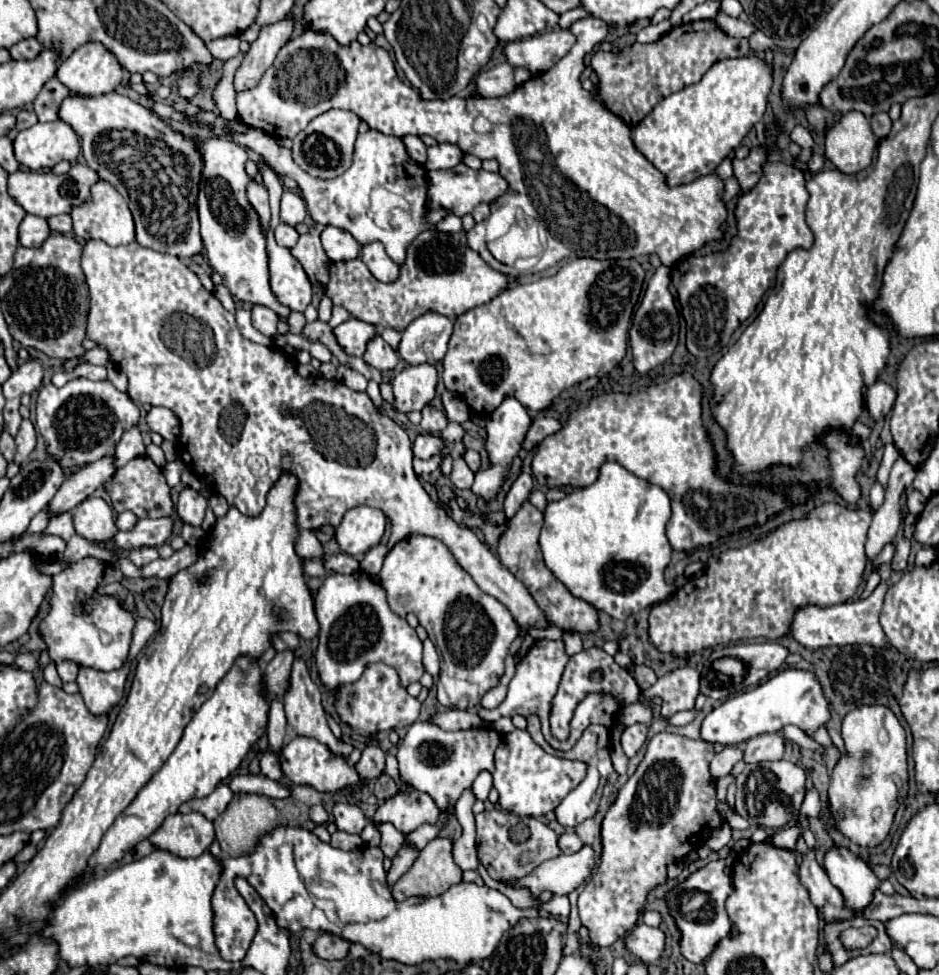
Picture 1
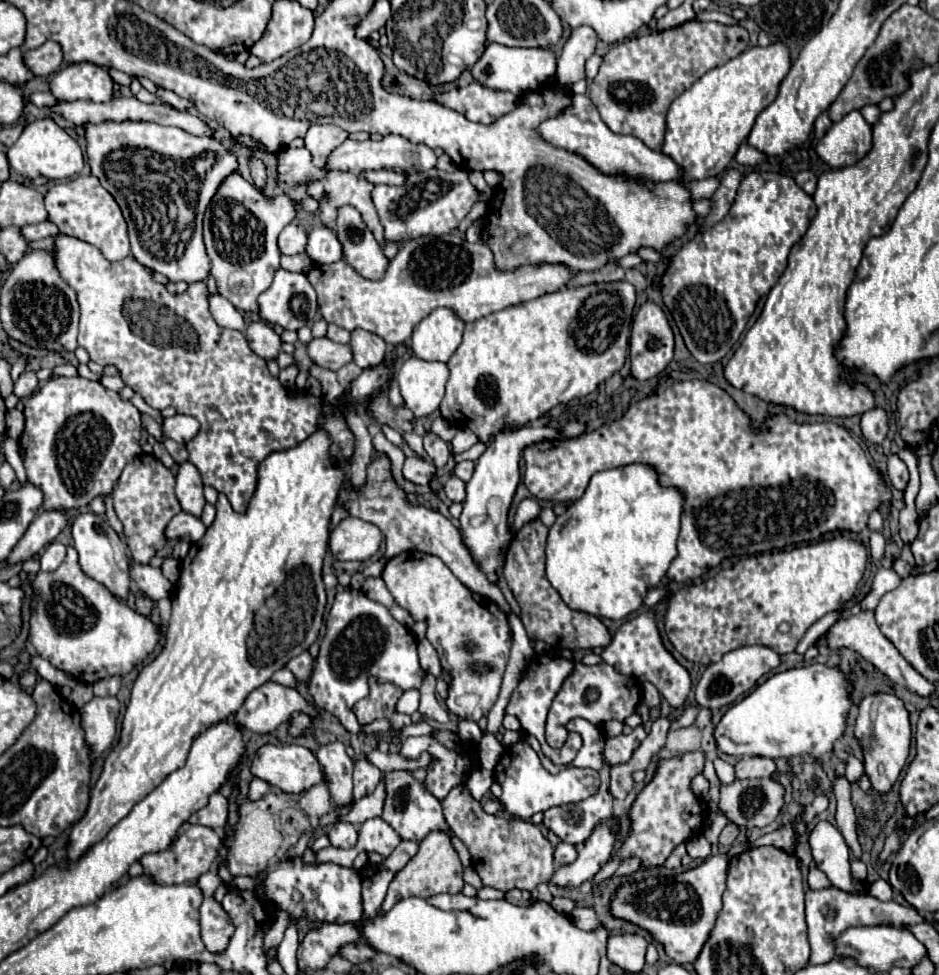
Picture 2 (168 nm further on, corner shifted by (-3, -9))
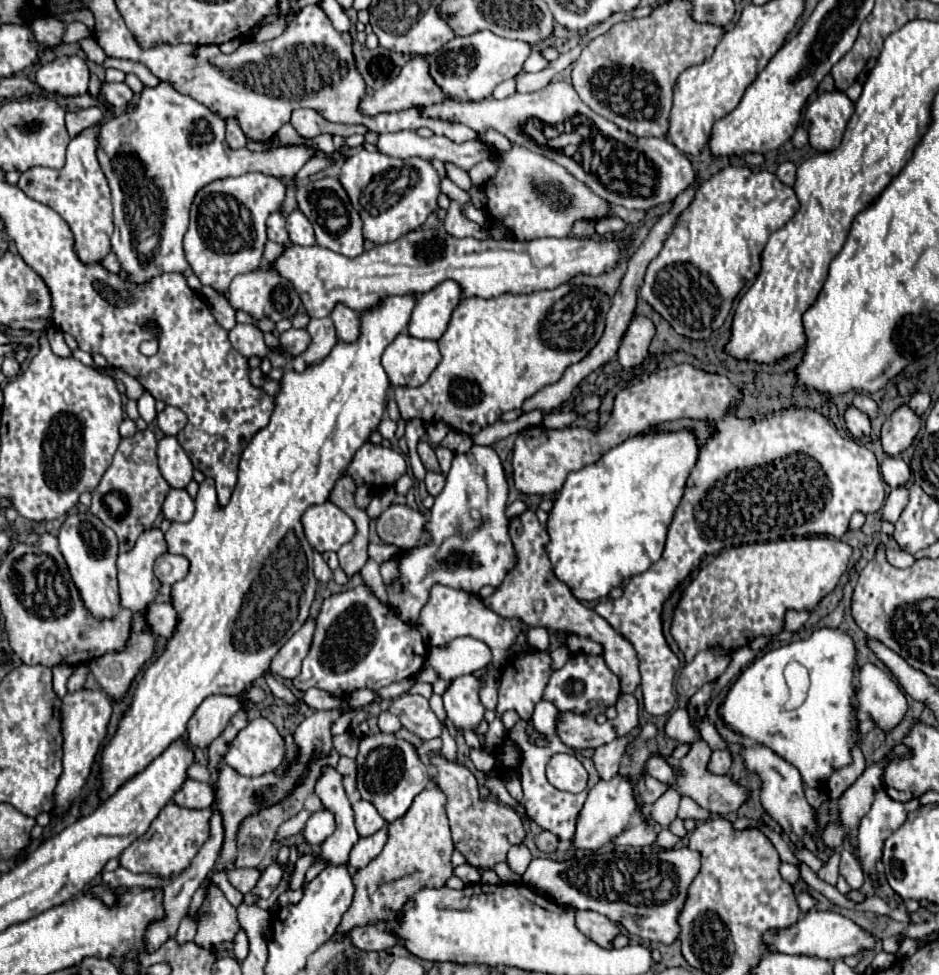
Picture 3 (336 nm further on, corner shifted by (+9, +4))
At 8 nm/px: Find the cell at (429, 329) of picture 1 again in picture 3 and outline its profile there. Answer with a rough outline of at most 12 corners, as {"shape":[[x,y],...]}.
{"shape":[[446,279],[418,303],[408,333],[438,341],[462,287]]}

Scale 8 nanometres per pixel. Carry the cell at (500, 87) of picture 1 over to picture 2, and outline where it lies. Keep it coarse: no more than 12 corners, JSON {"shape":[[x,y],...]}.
{"shape":[[480,82],[436,102],[472,122],[490,124],[518,106],[518,96]]}

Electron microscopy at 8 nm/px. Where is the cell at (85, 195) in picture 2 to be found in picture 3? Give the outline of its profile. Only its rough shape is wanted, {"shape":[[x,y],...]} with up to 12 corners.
{"shape":[[100,125],[68,143],[62,169],[32,167],[18,187],[52,207],[82,263],[110,253],[112,203]]}

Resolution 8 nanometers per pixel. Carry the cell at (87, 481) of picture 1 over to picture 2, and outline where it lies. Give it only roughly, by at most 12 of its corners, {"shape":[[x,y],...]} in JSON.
{"shape":[[40,510],[6,564],[42,552],[68,524],[66,510]]}

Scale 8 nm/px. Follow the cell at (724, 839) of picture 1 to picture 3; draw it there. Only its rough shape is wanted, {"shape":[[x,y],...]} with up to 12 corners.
{"shape":[[682,797],[678,817],[706,821],[708,811],[702,811],[692,799]]}

